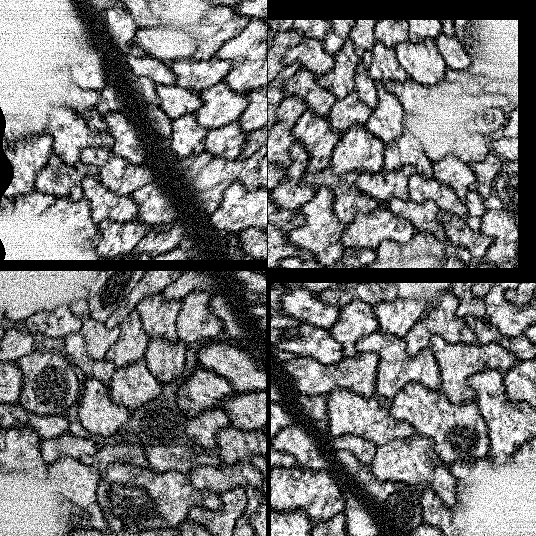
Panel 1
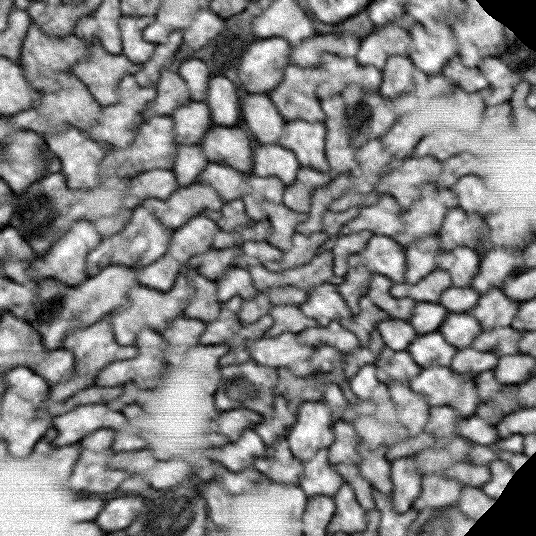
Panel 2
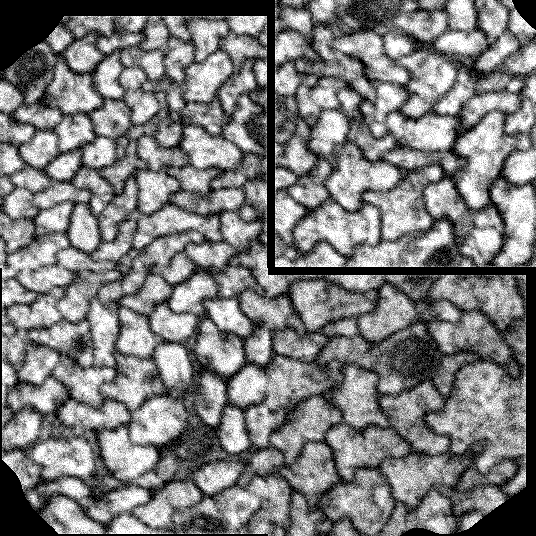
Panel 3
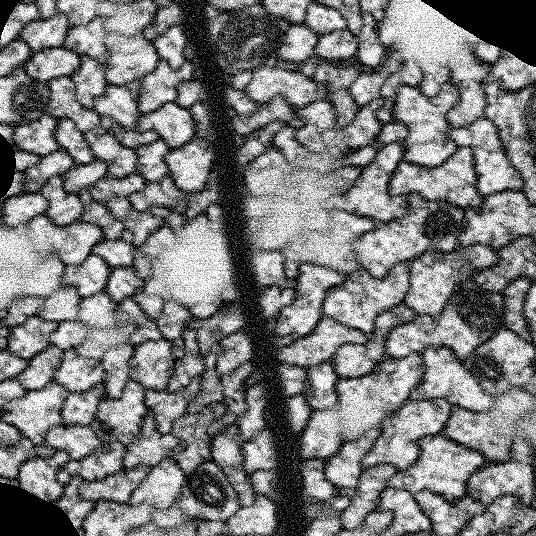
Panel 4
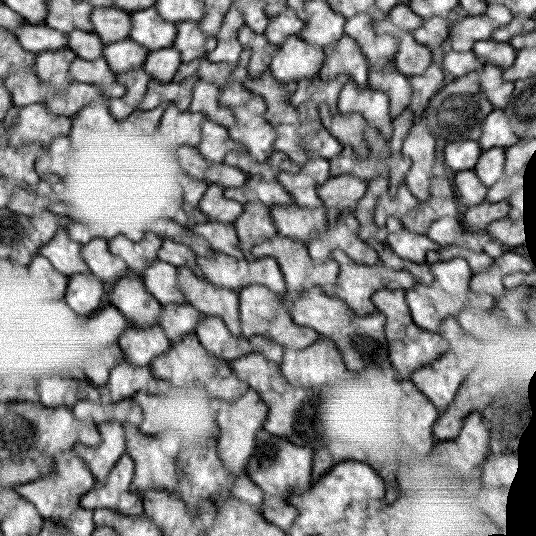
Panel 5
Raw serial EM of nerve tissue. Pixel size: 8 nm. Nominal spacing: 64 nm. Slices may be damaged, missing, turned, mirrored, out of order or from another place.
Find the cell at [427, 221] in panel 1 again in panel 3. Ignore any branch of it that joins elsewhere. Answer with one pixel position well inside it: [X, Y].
[286, 81]

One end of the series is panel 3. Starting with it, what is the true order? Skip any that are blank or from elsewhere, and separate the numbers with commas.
3, 2, 5, 4, 1

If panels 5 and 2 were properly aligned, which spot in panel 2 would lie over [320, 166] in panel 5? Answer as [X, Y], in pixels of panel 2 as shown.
[212, 384]

